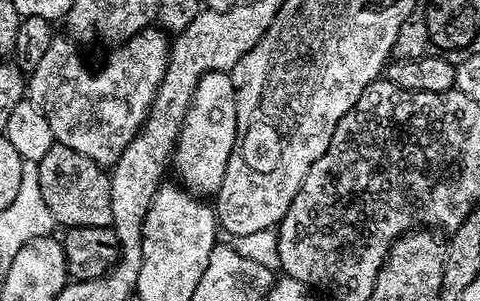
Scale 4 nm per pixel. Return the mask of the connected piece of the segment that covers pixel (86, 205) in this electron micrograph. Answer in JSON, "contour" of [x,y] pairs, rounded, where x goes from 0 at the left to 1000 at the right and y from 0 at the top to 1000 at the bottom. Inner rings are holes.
{"contour":[[[113,475],[79,535],[81,618],[117,748],[131,757],[231,748],[227,578],[190,525]]]}

